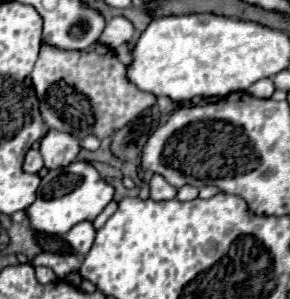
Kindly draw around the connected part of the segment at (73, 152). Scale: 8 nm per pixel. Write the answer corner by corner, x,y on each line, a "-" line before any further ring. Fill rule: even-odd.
46,130
40,138
40,154
48,170
68,166
70,162
76,160
78,150
80,150
80,142
66,132

